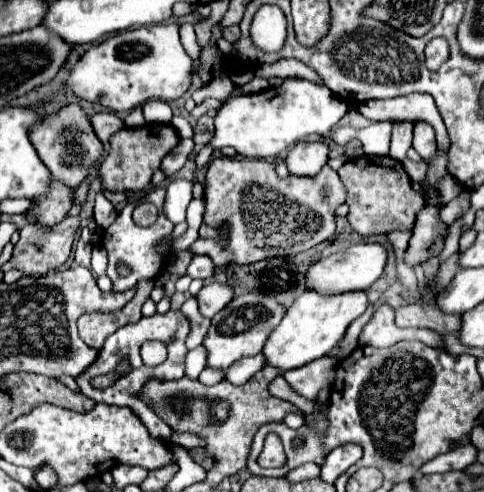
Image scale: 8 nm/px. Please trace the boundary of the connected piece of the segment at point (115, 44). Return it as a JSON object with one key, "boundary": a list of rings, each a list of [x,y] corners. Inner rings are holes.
{"boundary":[[[152,24],[134,30],[124,30],[114,38],[92,46],[74,66],[68,80],[68,90],[76,96],[98,102],[112,112],[132,110],[144,102],[156,98],[162,102],[174,102],[192,84],[194,60],[180,44],[178,24]]]}

